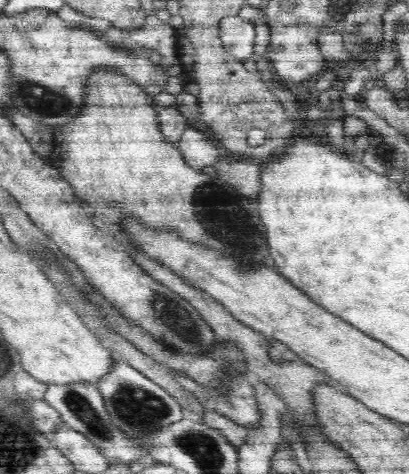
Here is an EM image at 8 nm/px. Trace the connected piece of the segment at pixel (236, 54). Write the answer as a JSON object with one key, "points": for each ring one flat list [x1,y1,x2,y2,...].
{"points":[[239,16,221,18,218,24,220,39,228,55,237,60,251,59,254,53,254,24]]}

